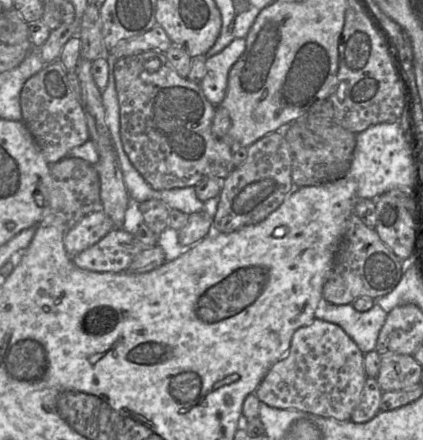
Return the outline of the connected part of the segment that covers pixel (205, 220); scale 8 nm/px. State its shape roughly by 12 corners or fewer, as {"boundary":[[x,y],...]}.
{"boundary":[[216,200],[188,216],[178,230],[181,246],[190,248],[211,233]]}

